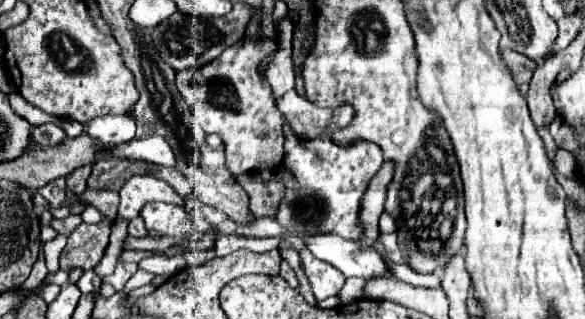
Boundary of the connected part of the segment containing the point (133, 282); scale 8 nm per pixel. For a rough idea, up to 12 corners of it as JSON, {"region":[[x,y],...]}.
{"region":[[137,270],[137,274],[125,284],[123,292],[131,292],[133,288],[145,286],[155,276]]}

